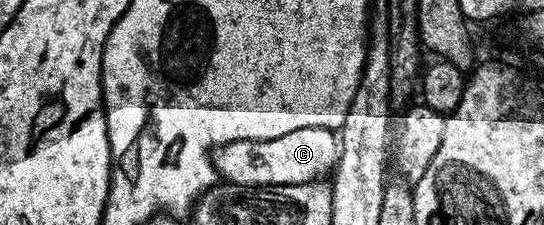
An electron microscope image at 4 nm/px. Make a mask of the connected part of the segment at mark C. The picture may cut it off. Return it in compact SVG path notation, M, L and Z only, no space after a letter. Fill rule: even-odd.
M307 128L306 130L290 130L290 134L282 134L282 138L273 140L232 140L212 152L212 164L216 167L217 177L221 181L247 188L262 186L286 186L287 184L306 184L311 180L327 177L335 169L340 157L340 141L337 133L330 128Z

